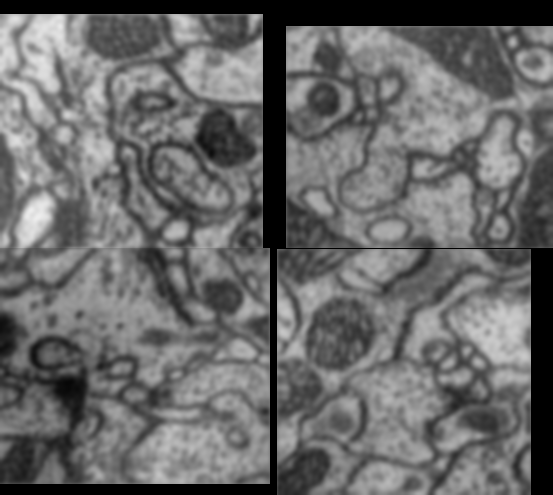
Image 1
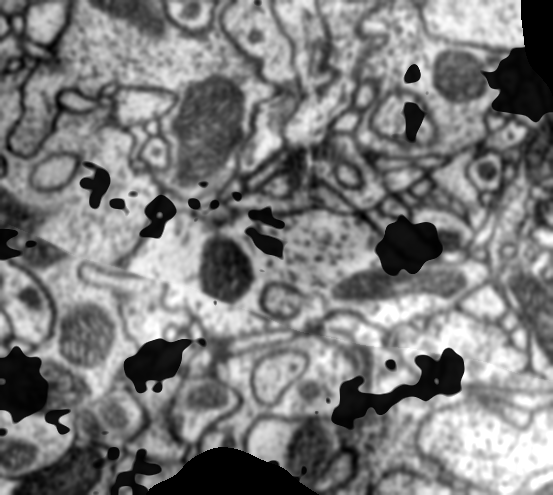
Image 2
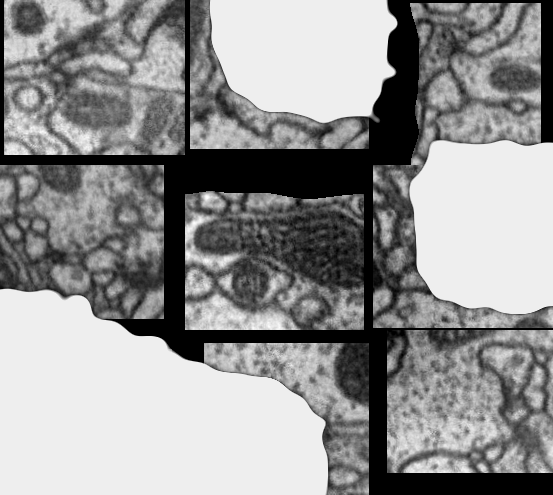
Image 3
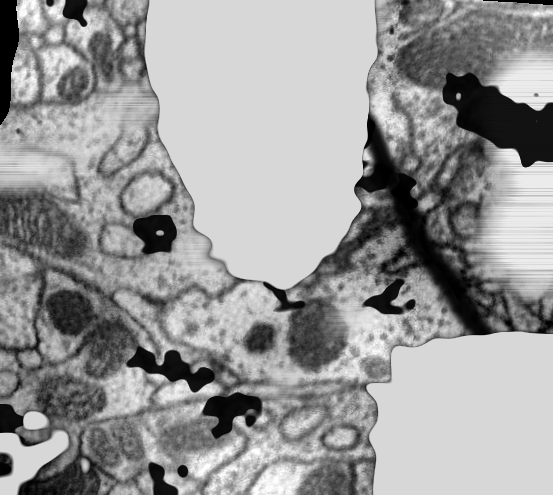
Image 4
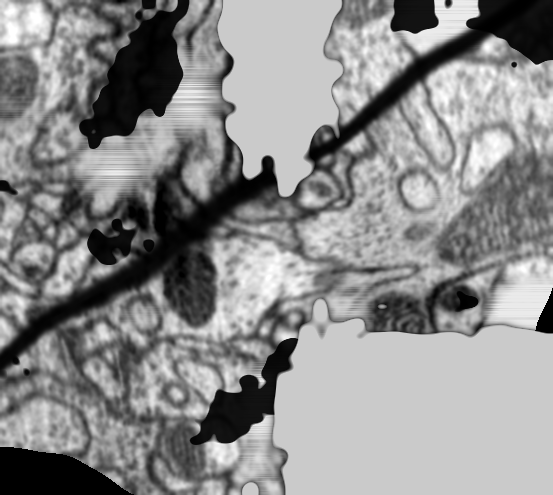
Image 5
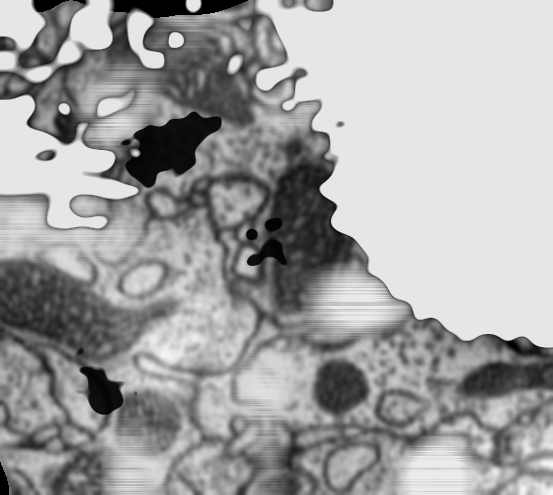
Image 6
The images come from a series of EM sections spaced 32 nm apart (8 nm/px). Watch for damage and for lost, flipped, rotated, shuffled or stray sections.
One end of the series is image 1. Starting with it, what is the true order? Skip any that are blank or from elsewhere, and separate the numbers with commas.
1, 6, 2, 5, 4, 3

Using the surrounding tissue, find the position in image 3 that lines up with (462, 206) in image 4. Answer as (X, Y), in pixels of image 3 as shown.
(129, 193)

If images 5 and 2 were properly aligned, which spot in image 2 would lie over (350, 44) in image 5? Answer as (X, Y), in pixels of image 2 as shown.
(123, 29)

